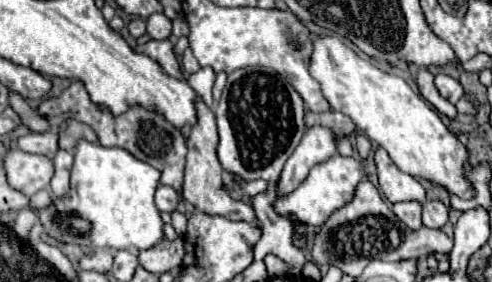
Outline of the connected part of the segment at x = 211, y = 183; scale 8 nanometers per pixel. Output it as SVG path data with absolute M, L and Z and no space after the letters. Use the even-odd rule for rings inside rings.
M201 98L195 100L197 110L197 122L191 126L187 136L187 164L185 164L185 182L183 182L183 198L193 204L197 210L203 210L211 216L223 216L223 218L247 218L247 222L255 222L255 212L251 204L239 202L231 198L223 190L223 168L217 158L217 126L215 126L215 114L203 104Z

